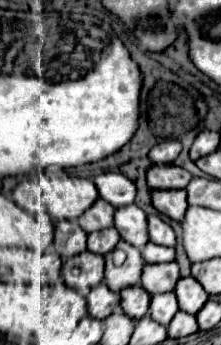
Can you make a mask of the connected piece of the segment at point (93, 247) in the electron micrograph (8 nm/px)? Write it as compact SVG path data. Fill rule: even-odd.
M104 228L98 232L88 234L88 250L94 254L106 254L114 244L120 240L120 234L116 228Z

